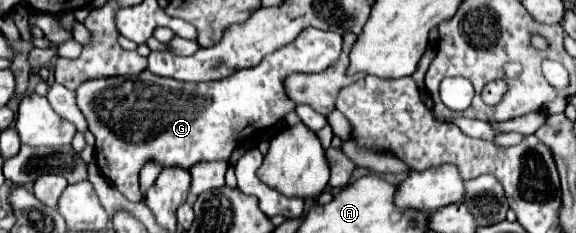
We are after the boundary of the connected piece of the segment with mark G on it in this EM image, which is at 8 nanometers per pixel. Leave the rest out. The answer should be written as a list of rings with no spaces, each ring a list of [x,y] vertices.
[[[305,28],[287,48],[279,48],[279,52],[265,56],[255,68],[237,72],[227,80],[179,84],[149,70],[135,76],[95,78],[75,90],[77,106],[97,138],[95,150],[103,158],[101,172],[129,202],[141,202],[139,170],[147,160],[159,160],[163,166],[181,166],[185,170],[203,160],[229,160],[243,136],[247,140],[259,132],[259,126],[261,132],[275,126],[295,108],[287,96],[285,78],[297,72],[315,74],[327,70],[339,58],[341,48],[341,34]]]

